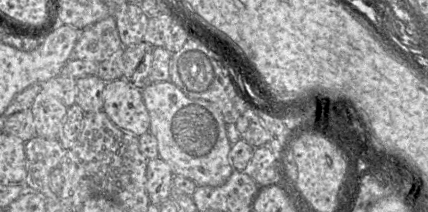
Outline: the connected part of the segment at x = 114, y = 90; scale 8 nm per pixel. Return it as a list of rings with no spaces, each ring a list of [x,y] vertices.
[[[125,78],[106,82],[102,109],[119,128],[136,136],[150,130],[150,115],[142,90]]]

